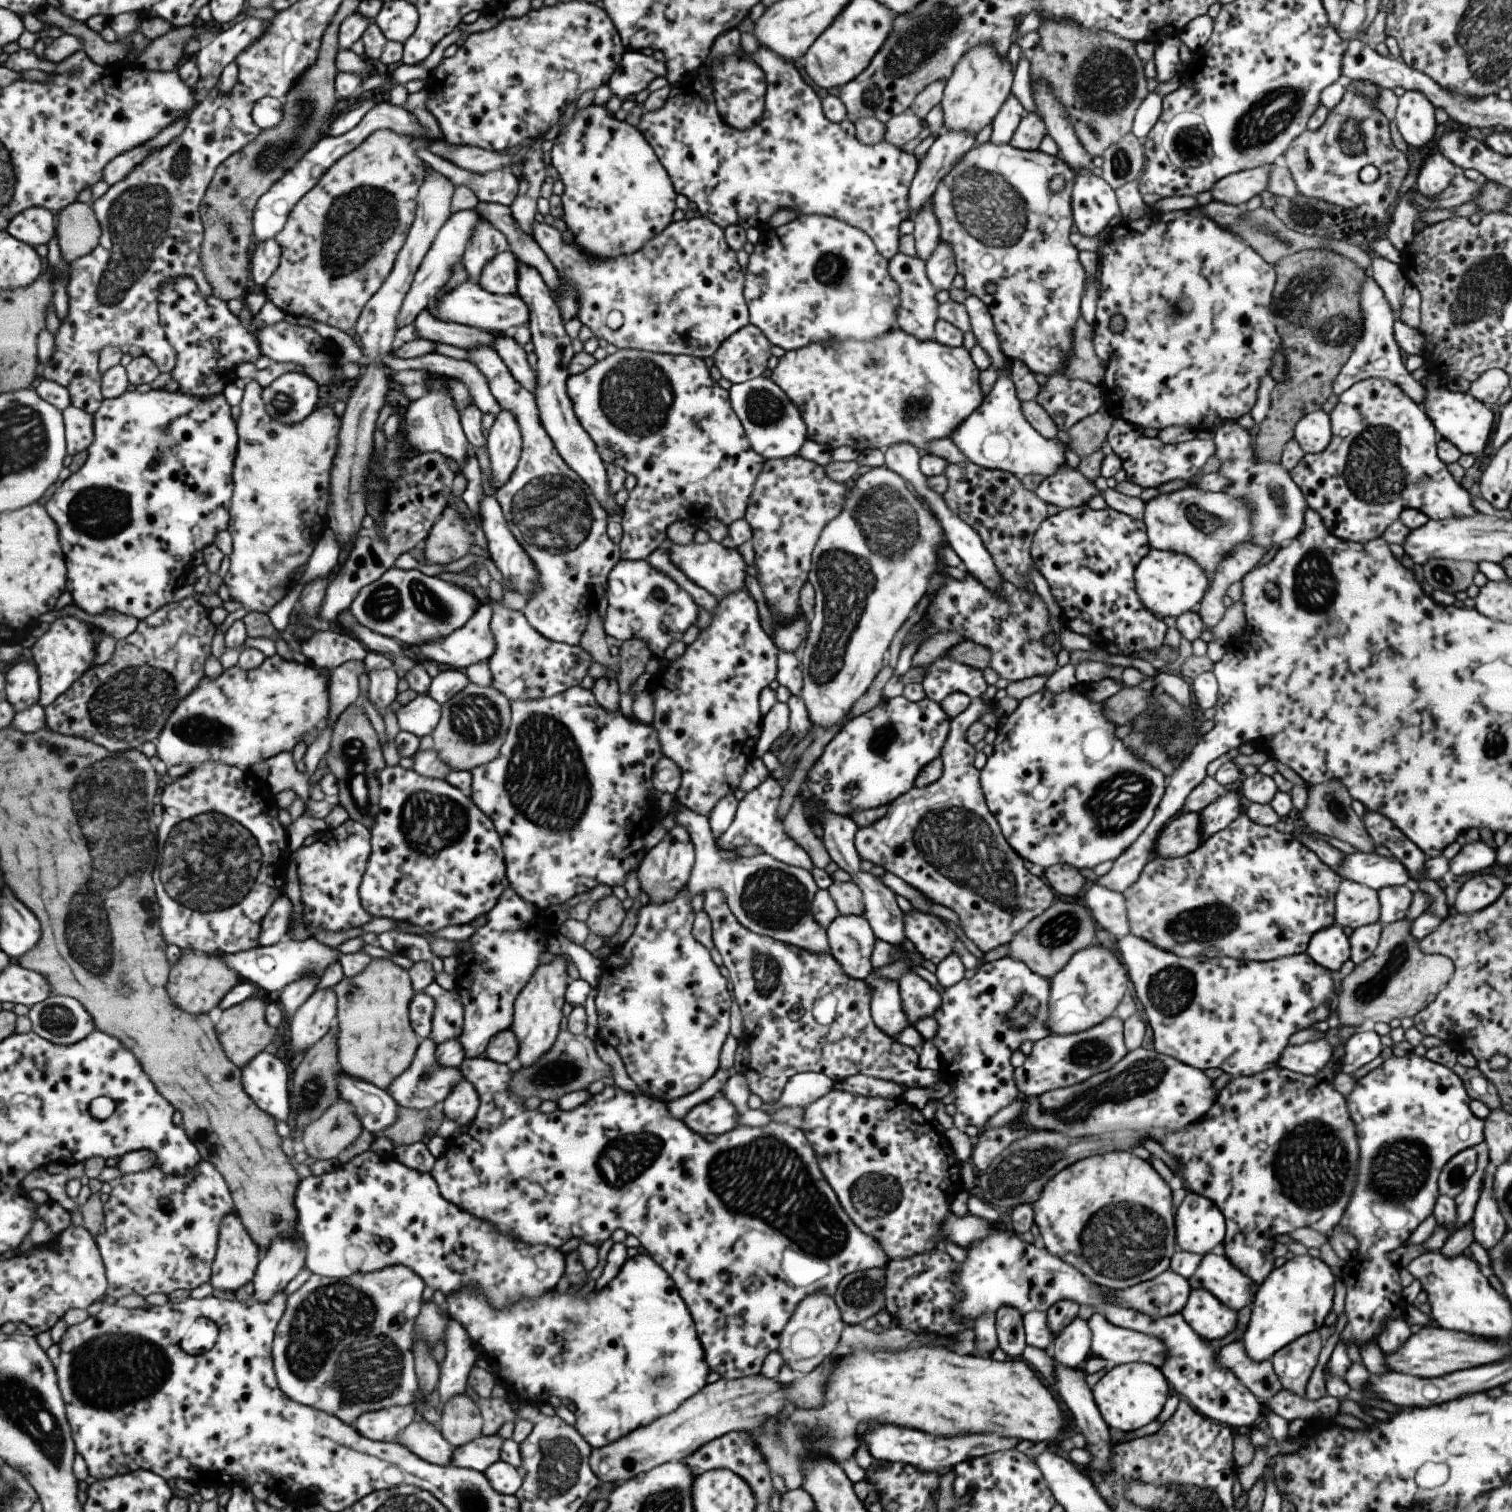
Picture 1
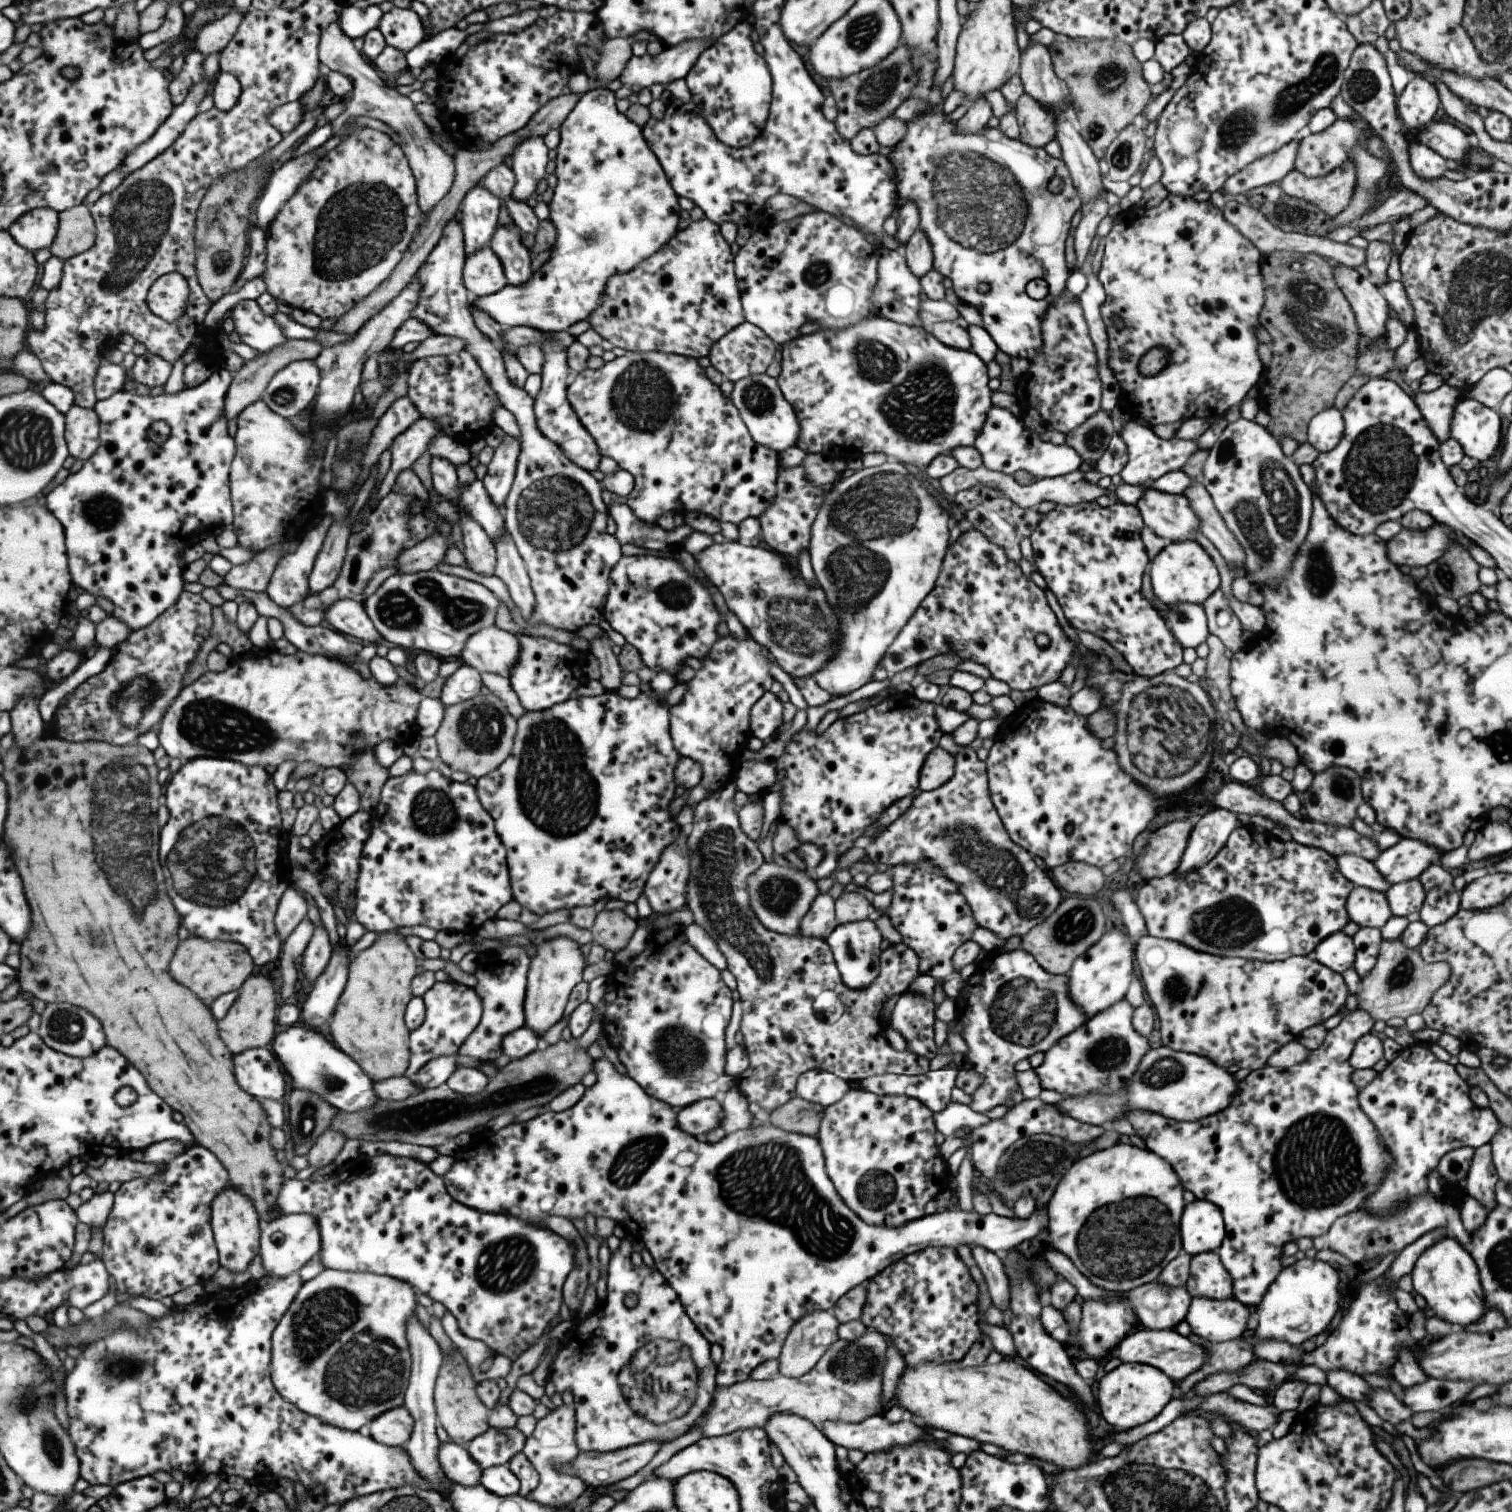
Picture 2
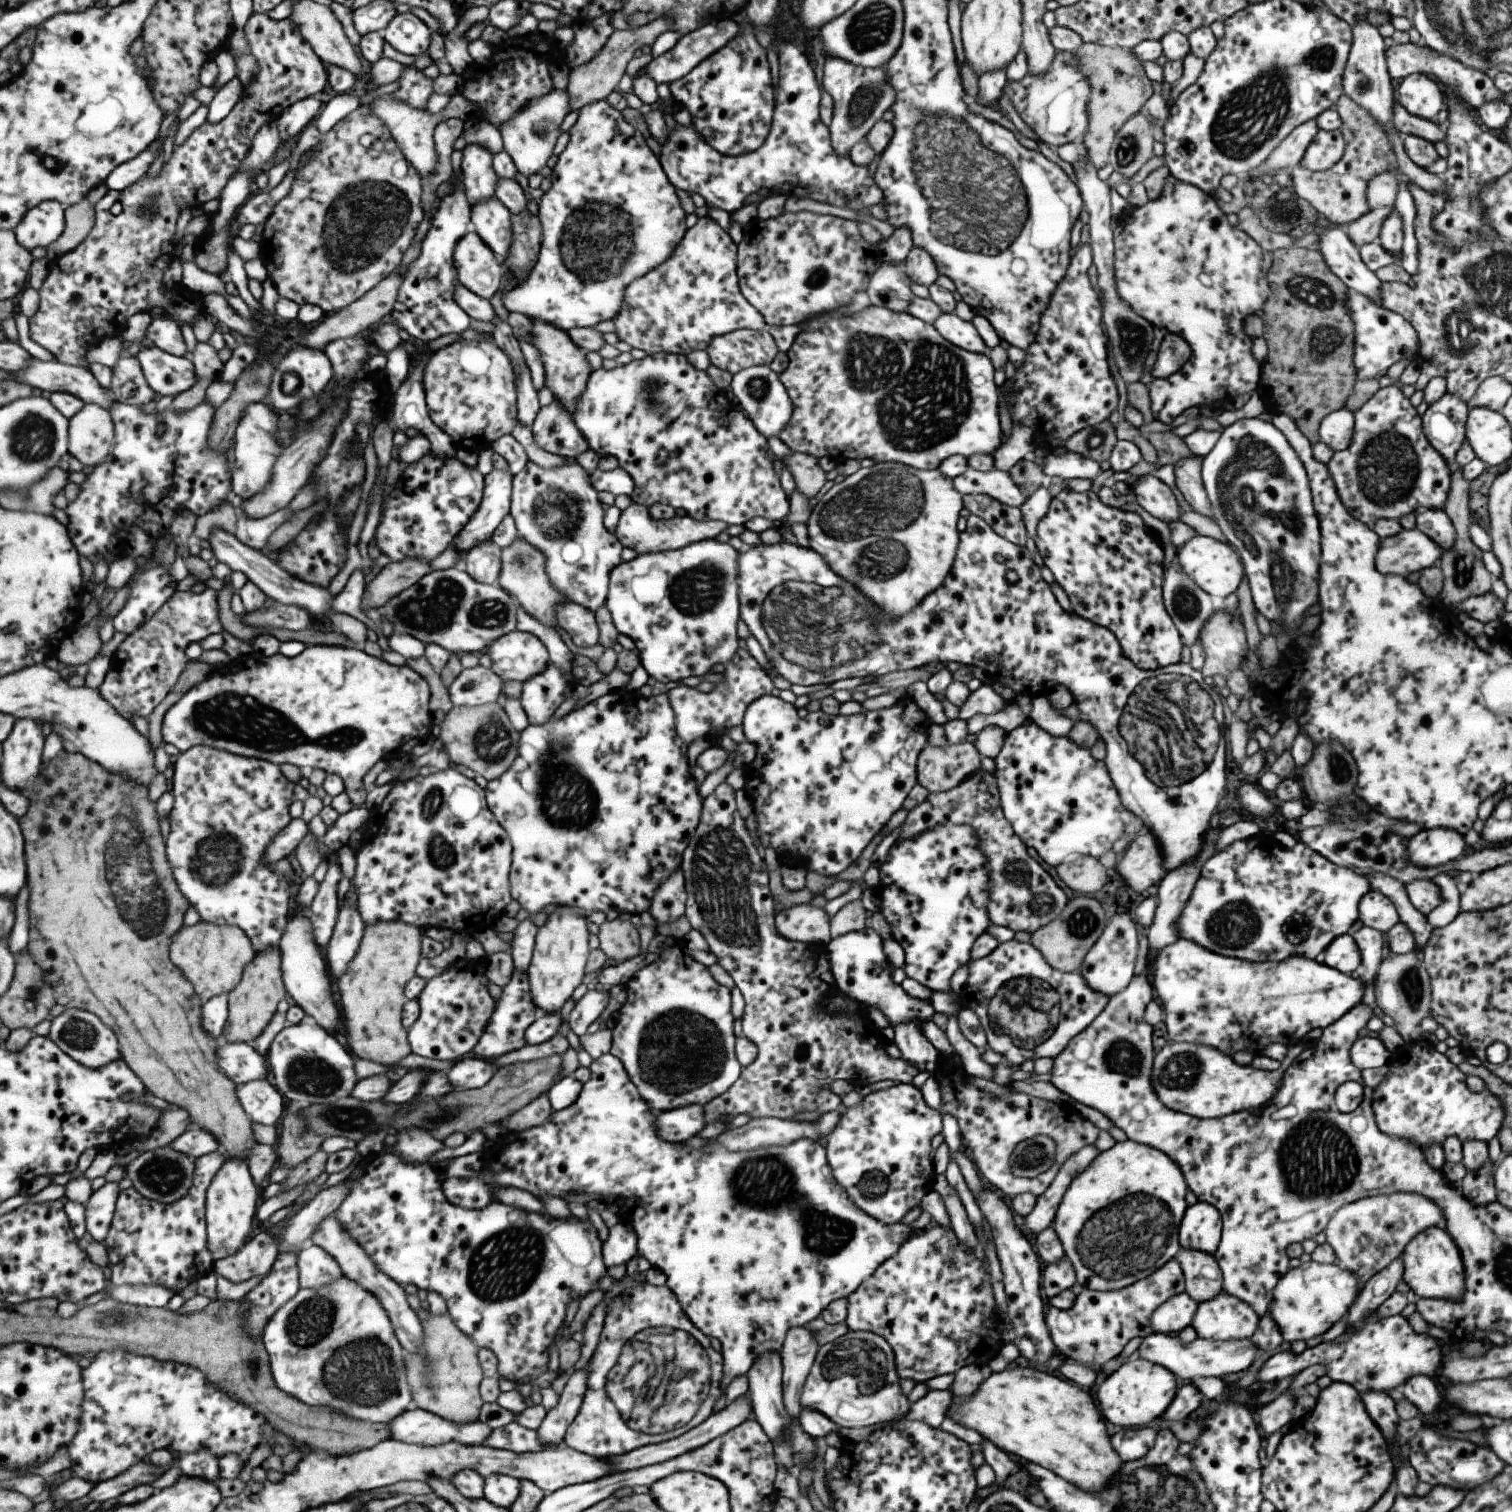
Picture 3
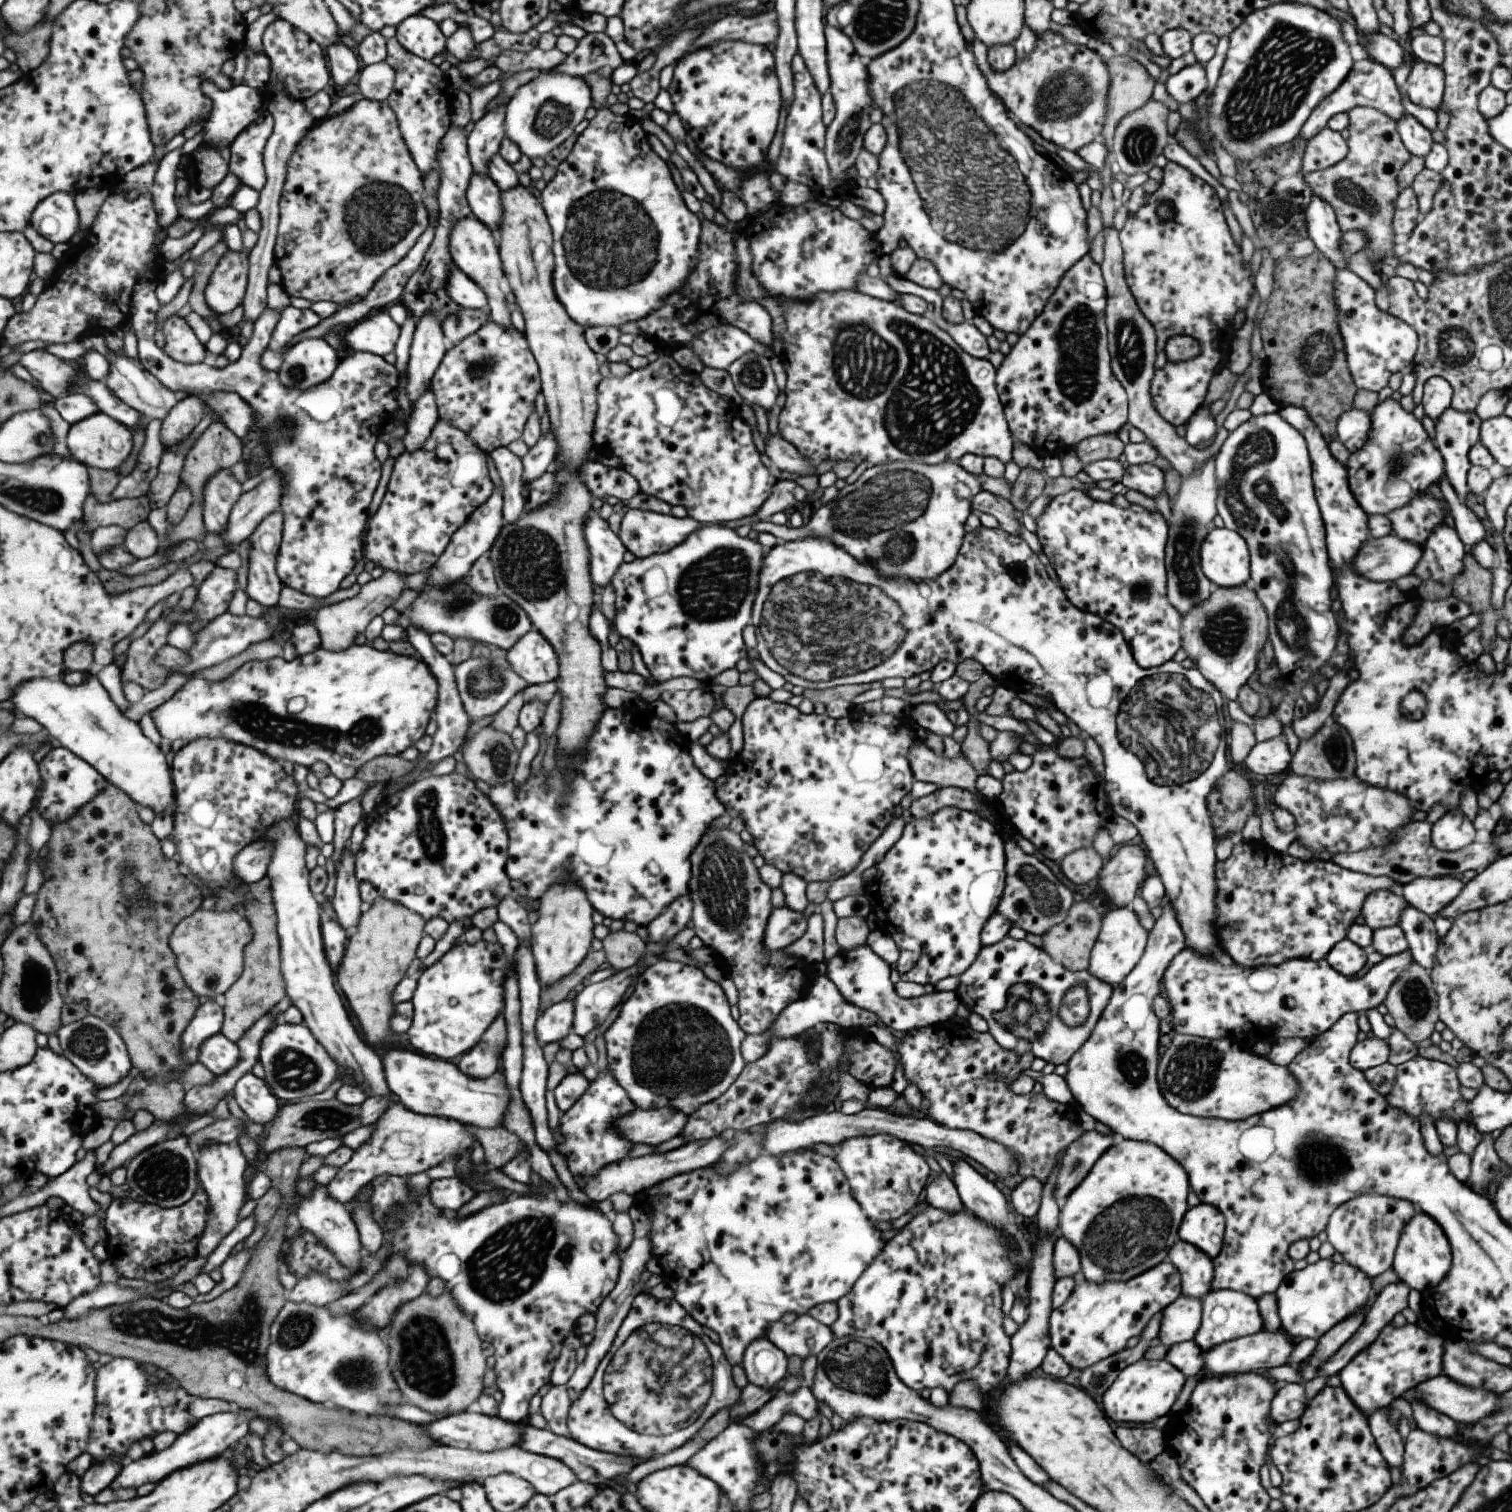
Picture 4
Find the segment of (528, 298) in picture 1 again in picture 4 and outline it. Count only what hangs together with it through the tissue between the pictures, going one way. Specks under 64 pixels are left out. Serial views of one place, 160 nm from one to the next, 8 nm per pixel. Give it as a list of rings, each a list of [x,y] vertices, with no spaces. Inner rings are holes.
[[[473,173],[468,184],[467,202],[477,221],[483,223],[485,227],[493,228],[493,233],[499,230],[499,220],[501,220],[500,191],[491,178],[485,174]],[[548,428],[546,434],[539,434],[537,442],[520,459],[522,488],[527,488],[529,482],[539,478],[543,472],[548,472],[555,456],[557,456],[557,440],[555,440],[551,428]]]

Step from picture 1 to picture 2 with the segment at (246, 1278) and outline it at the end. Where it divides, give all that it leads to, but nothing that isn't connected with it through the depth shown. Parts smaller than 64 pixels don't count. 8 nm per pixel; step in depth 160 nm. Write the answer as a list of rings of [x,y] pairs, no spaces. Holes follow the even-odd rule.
[[[229,1186],[212,1202],[212,1227],[216,1235],[216,1243],[220,1251],[220,1265],[236,1273],[246,1271],[261,1248],[262,1228],[260,1214],[249,1195]]]

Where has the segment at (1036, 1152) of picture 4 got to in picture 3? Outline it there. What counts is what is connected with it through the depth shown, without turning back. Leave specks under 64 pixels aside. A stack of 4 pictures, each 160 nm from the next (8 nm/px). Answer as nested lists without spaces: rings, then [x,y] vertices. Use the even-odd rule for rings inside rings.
[[[909,1021],[908,1023],[901,1023],[895,1025],[893,1042],[899,1049],[900,1058],[905,1062],[910,1063],[911,1066],[916,1067],[918,1072],[927,1071],[938,1083],[938,1090],[940,1091],[940,1107],[938,1111],[940,1114],[951,1114],[957,1122],[957,1126],[960,1132],[960,1138],[965,1146],[969,1147],[971,1154],[970,1159],[973,1160],[977,1167],[978,1175],[987,1180],[994,1189],[999,1192],[1003,1192],[1003,1196],[1006,1201],[1016,1197],[1021,1193],[1033,1194],[1038,1197],[1053,1180],[1056,1172],[1059,1170],[1061,1163],[1076,1150],[1079,1150],[1082,1146],[1095,1144],[1097,1138],[1097,1132],[1099,1129],[1090,1121],[1084,1120],[1075,1111],[1069,1112],[1069,1110],[1063,1110],[1063,1107],[1059,1102],[1047,1102],[1037,1097],[1029,1096],[1025,1093],[1011,1092],[1008,1095],[1002,1097],[992,1097],[990,1093],[982,1091],[976,1087],[976,1084],[966,1074],[962,1065],[959,1063],[949,1062],[949,1066],[946,1064],[948,1058],[944,1058],[937,1049],[934,1049],[931,1043],[925,1039],[920,1032],[920,1025],[918,1021]],[[1031,1137],[1049,1137],[1054,1144],[1054,1157],[1049,1170],[1039,1174],[1037,1177],[1025,1178],[1016,1177],[1009,1166],[1009,1155],[1014,1149],[1016,1144],[1021,1141],[1027,1141]]]

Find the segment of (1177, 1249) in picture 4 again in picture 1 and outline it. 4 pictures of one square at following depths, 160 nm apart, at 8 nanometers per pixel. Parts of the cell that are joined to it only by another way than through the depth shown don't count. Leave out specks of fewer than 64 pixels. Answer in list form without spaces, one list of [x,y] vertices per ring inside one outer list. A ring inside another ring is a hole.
[[[1202,1255],[1200,1263],[1188,1278],[1191,1289],[1209,1291],[1221,1305],[1237,1312],[1254,1296],[1258,1288],[1254,1282],[1241,1274],[1224,1255]]]

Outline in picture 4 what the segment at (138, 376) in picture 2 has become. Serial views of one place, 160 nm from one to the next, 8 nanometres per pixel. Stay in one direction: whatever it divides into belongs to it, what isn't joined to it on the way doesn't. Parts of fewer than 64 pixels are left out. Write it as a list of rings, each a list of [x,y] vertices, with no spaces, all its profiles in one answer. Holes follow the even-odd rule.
[[[150,269],[149,274],[141,278],[141,284],[133,294],[132,330],[138,340],[139,361],[167,388],[171,388],[177,398],[185,399],[193,395],[206,399],[217,392],[229,392],[239,394],[247,404],[253,406],[258,415],[256,428],[263,433],[262,444],[269,450],[272,466],[287,476],[280,509],[285,514],[285,522],[283,541],[277,556],[278,576],[287,587],[310,596],[325,598],[337,592],[341,582],[349,574],[356,573],[359,563],[365,559],[363,534],[369,520],[371,502],[381,480],[382,464],[375,456],[375,444],[382,434],[384,422],[393,421],[393,412],[400,410],[397,400],[400,372],[397,366],[374,353],[351,351],[349,356],[341,358],[333,378],[324,385],[305,392],[289,390],[283,386],[278,372],[271,372],[261,364],[261,356],[269,348],[273,330],[282,316],[282,310],[273,307],[268,307],[257,318],[250,340],[244,346],[238,361],[229,363],[224,368],[215,368],[209,360],[202,364],[177,362],[164,348],[159,348],[153,338],[158,330],[157,312],[161,308],[156,294],[158,282],[158,276]]]

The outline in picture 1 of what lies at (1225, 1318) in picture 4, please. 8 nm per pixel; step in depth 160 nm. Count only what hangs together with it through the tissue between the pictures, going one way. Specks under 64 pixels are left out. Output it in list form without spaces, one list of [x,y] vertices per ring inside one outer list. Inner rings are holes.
[[[1190,1289],[1185,1306],[1181,1309],[1180,1315],[1190,1326],[1190,1329],[1198,1334],[1203,1341],[1221,1340],[1227,1334],[1235,1330],[1237,1324],[1237,1313],[1228,1306],[1221,1305],[1220,1302],[1205,1289]]]

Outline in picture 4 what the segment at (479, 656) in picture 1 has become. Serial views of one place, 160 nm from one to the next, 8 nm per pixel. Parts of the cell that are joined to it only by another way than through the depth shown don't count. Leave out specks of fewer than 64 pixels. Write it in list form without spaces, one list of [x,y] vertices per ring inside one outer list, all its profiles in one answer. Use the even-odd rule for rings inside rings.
[[[534,629],[523,634],[509,650],[505,650],[503,658],[527,685],[539,685],[557,679],[557,656],[549,642]]]

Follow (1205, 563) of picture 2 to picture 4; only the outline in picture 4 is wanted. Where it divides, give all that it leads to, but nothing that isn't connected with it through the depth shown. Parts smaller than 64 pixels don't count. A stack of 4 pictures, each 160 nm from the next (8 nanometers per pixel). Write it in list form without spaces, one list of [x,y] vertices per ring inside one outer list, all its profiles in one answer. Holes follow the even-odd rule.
[[[1214,526],[1199,546],[1201,573],[1215,587],[1235,588],[1249,581],[1249,554],[1243,538]]]

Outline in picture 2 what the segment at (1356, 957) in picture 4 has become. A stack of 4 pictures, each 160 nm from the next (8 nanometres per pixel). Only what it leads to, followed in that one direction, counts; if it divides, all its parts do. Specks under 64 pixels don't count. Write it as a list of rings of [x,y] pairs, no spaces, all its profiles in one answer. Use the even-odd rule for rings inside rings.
[[[1342,931],[1334,932],[1317,944],[1310,957],[1340,974],[1343,970],[1353,966],[1354,944],[1352,938]]]

